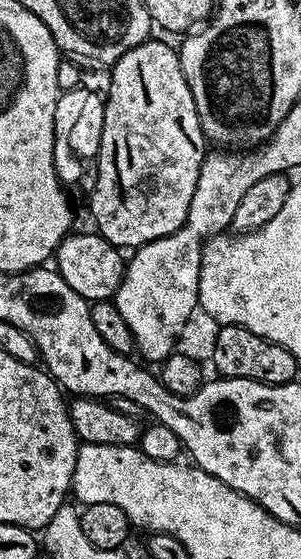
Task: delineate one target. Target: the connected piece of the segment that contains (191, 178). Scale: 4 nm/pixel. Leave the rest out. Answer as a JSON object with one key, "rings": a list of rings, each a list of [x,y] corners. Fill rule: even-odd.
{"rings":[[[156,39],[143,40],[134,46],[134,50],[126,50],[126,54],[111,65],[112,81],[108,84],[104,102],[102,146],[96,160],[92,216],[96,219],[95,231],[121,250],[135,250],[146,242],[166,238],[166,234],[174,234],[174,230],[188,221],[190,198],[194,198],[198,170],[202,170],[206,155],[204,131],[194,106],[194,94],[190,94],[190,86],[182,74],[180,53],[173,45],[171,48],[166,41]]]}

